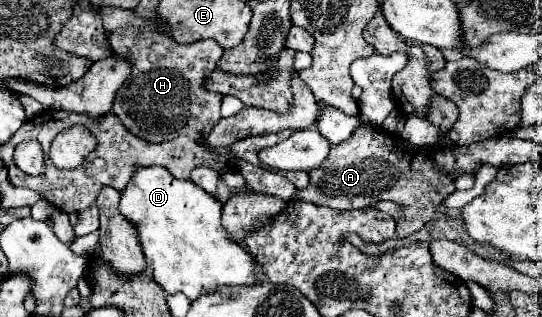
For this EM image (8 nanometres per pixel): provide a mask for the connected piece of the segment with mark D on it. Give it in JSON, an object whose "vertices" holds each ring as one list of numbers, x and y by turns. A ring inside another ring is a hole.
{"vertices":[[146,167,138,169,120,199,120,213,138,227,138,237,148,261,152,261,152,275,156,283,166,293,184,293,190,301,212,293,224,285,256,285,258,283,258,265,256,259,246,251,242,243,236,243,228,237,228,231,220,223,222,205,216,197,208,195,204,189,190,181,174,179,164,167]]}

